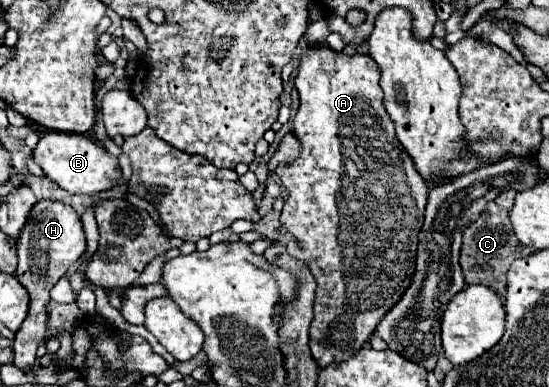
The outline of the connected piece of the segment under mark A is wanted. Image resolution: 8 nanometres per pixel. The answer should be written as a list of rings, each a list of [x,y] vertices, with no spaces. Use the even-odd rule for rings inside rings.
[[[326,41],[324,43],[314,43],[314,45],[306,45],[304,53],[300,55],[300,63],[298,63],[298,75],[294,79],[294,85],[300,93],[300,107],[298,113],[294,117],[294,133],[296,137],[300,137],[302,143],[302,151],[300,157],[292,163],[292,165],[284,165],[278,171],[278,177],[282,181],[282,185],[288,189],[288,199],[284,203],[280,221],[282,225],[294,235],[294,239],[286,245],[288,253],[296,259],[300,259],[310,273],[314,275],[318,287],[316,287],[316,301],[314,301],[314,319],[310,325],[310,351],[312,357],[316,359],[318,367],[322,365],[330,365],[336,361],[344,361],[344,357],[352,357],[352,353],[358,353],[362,349],[362,345],[366,341],[370,341],[374,327],[378,325],[378,319],[392,309],[392,305],[400,299],[400,293],[404,293],[404,289],[408,287],[408,281],[412,279],[412,269],[414,269],[414,261],[416,261],[416,245],[418,245],[418,233],[422,229],[424,223],[424,207],[426,207],[426,197],[428,197],[428,183],[424,183],[422,175],[416,171],[412,157],[406,153],[406,149],[400,145],[396,133],[394,133],[394,121],[390,119],[390,115],[386,113],[384,105],[382,105],[382,89],[378,85],[378,73],[380,69],[376,67],[376,63],[372,61],[372,57],[368,53],[354,53],[354,55],[346,55],[344,51],[334,51]]]

